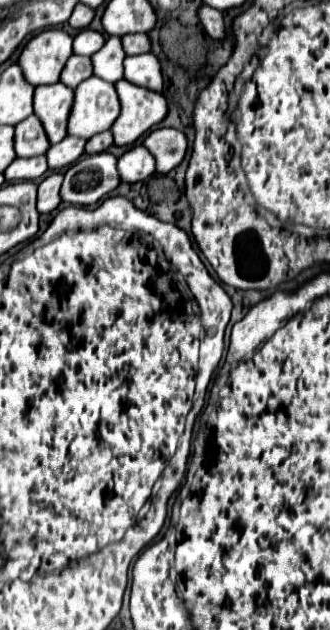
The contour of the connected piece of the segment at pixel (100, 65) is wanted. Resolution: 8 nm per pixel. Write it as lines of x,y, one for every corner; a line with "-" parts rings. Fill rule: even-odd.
109,37
103,49
99,49
91,59
97,77
109,83
117,83
117,79
123,77
123,59
125,59
121,37

